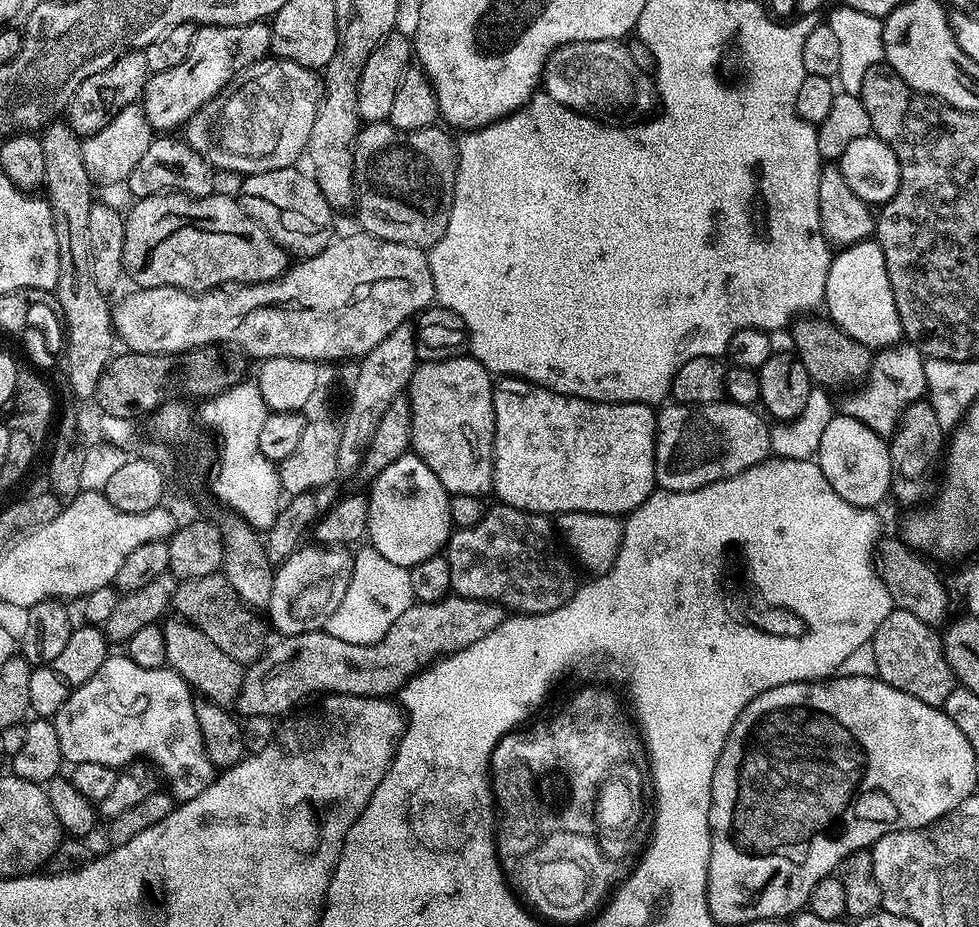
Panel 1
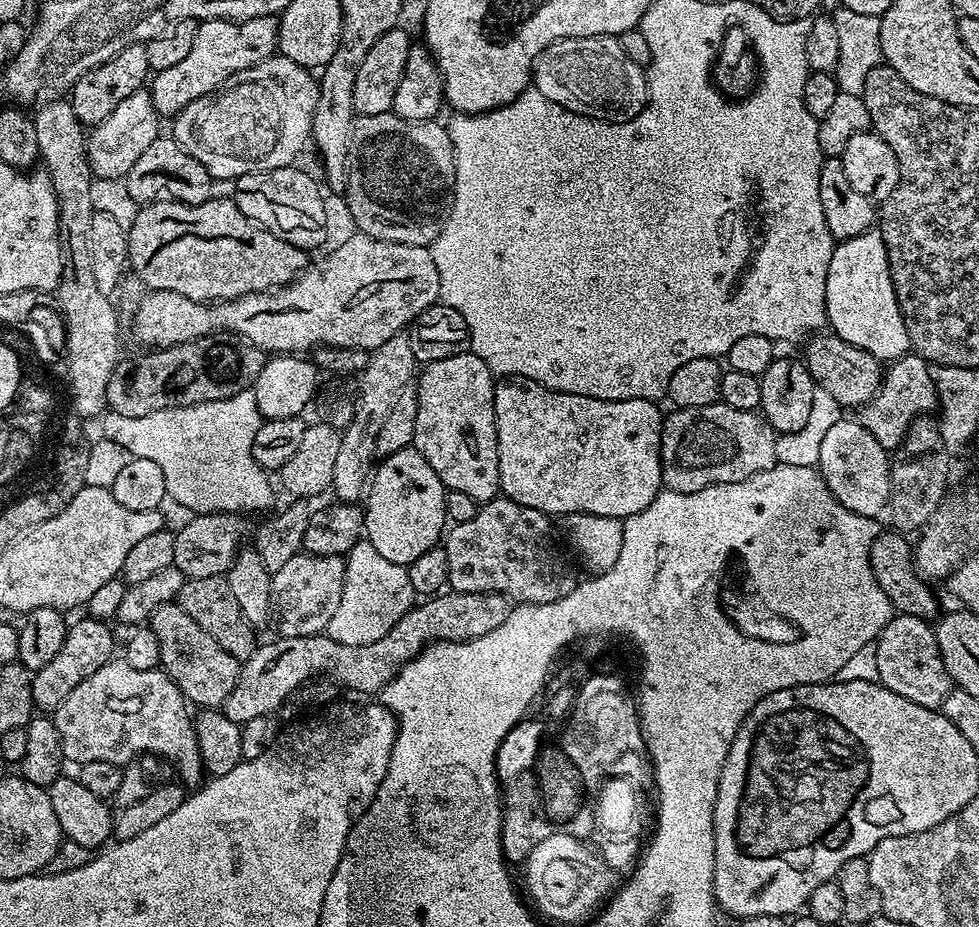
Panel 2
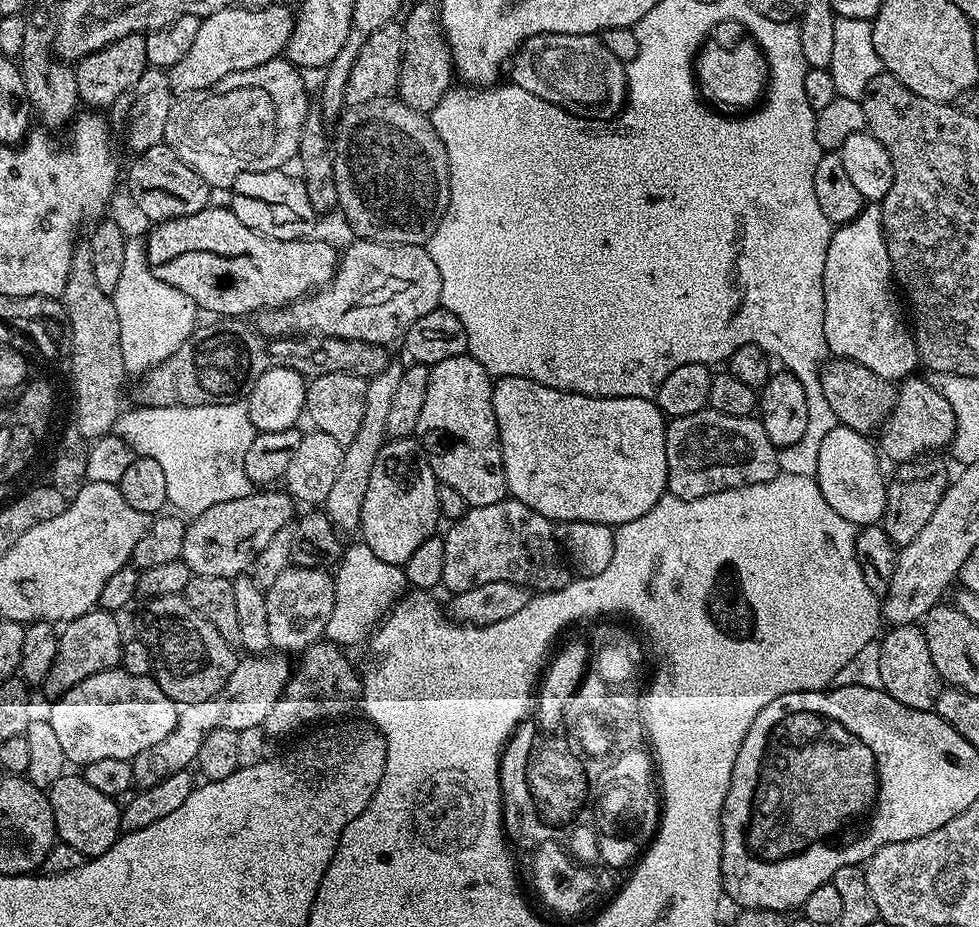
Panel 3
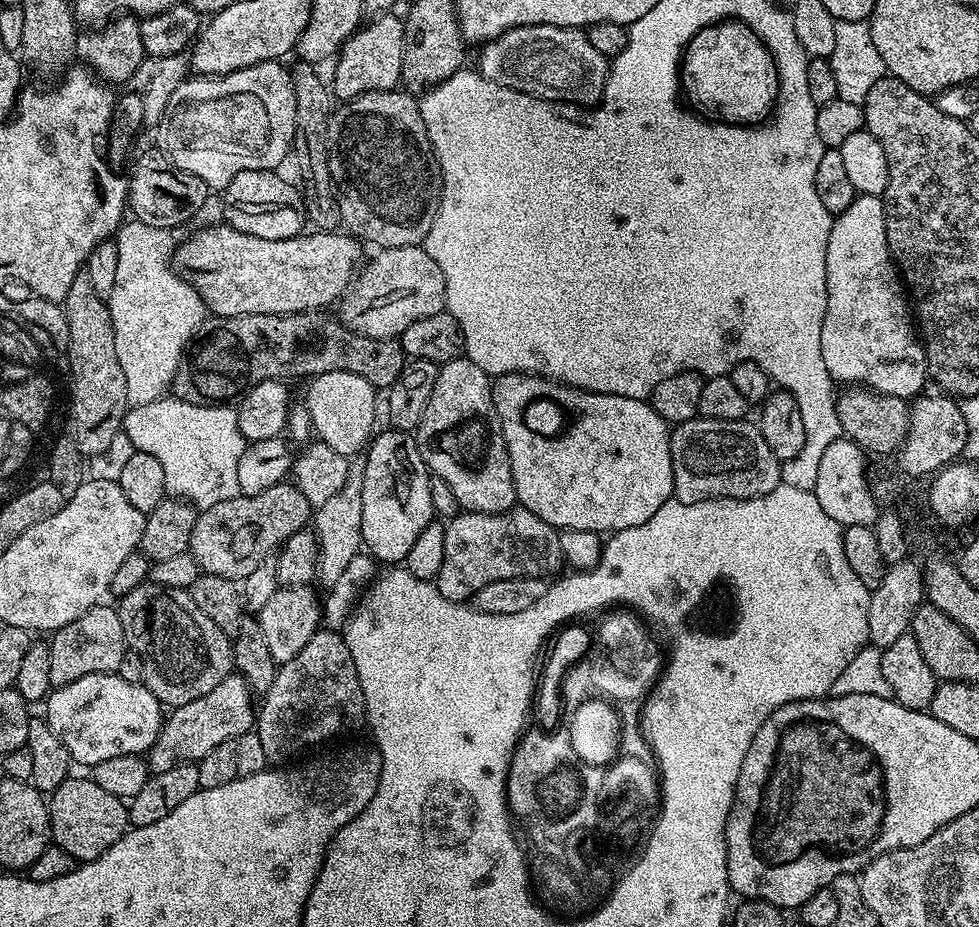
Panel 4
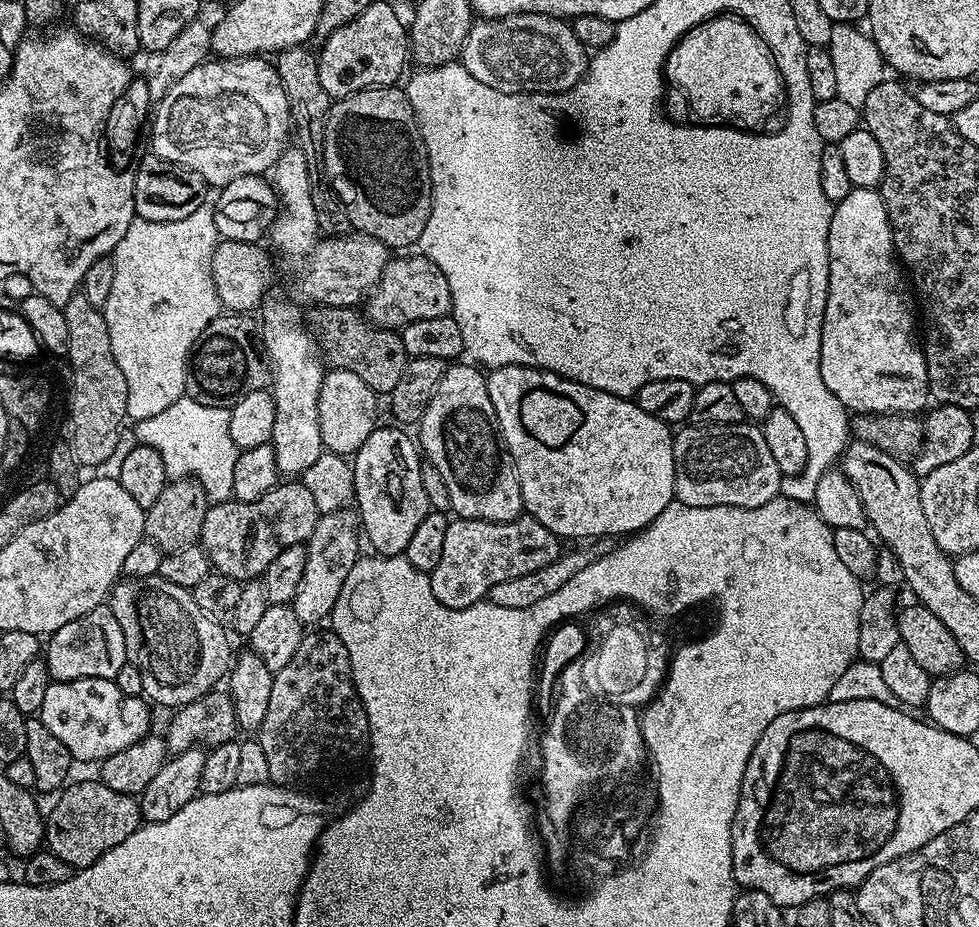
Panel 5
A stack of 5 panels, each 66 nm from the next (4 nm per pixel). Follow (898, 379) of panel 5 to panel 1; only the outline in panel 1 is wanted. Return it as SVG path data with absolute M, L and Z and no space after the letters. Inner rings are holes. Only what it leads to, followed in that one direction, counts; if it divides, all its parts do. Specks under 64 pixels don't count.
M869 238L849 248L840 248L833 255L832 265L826 274L824 304L832 323L867 348L887 348L901 339L898 306L894 306L894 290L890 290L886 258L875 239Z

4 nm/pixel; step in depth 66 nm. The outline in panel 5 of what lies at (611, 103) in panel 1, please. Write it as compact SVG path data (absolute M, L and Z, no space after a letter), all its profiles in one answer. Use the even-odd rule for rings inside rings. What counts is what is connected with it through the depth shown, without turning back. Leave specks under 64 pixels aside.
M537 12L477 19L458 57L478 82L503 92L565 92L584 77L589 59L567 19Z

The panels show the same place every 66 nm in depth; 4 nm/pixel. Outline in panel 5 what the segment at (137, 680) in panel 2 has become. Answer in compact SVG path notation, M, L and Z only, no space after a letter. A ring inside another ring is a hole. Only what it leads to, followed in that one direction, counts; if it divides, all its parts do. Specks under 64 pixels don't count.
M78 678L77 680L58 680L49 683L46 695L42 698L42 706L38 718L70 750L73 761L93 760L99 762L110 758L110 754L118 754L118 750L126 750L126 746L134 746L143 736L149 735L148 708L139 696L127 696L118 690L115 680L106 678Z

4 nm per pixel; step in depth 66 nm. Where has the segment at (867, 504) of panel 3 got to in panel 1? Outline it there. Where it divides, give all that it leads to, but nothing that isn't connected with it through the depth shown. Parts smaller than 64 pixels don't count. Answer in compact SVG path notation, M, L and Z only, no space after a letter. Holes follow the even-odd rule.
M843 414L833 415L826 430L822 433L815 459L820 465L822 474L826 474L826 482L859 508L875 509L876 504L889 495L892 486L889 441L879 436L870 426L858 422L858 418L850 418Z

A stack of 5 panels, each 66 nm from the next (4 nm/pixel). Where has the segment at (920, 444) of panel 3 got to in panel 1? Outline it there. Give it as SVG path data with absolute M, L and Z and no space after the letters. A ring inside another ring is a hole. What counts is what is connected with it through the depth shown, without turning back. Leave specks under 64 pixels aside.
M897 342L879 349L873 355L872 367L869 368L866 379L857 387L861 388L850 393L840 406L838 404L839 411L850 418L858 418L858 422L870 426L870 430L879 436L890 437L896 431L906 406L927 393L925 359L913 344L907 342Z

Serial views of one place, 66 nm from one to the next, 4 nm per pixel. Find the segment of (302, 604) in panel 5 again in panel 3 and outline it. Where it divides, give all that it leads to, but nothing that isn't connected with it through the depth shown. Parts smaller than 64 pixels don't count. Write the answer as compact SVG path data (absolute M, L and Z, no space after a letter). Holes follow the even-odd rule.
M392 362L389 363L386 370L382 370L382 374L367 381L365 414L362 417L362 424L358 429L358 434L354 435L354 440L344 445L342 466L338 466L338 479L334 481L330 494L326 494L322 505L323 511L328 511L328 516L332 519L331 527L341 533L355 533L359 529L362 498L366 498L366 486L370 486L370 470L374 470L374 462L378 462L378 454L386 443L388 436L386 417L390 411L390 401L393 400L394 393L398 390L398 382L402 382L403 373L404 368Z

